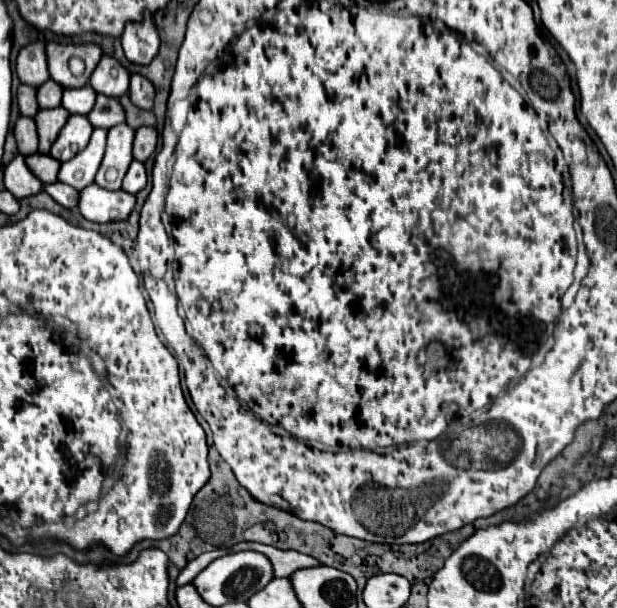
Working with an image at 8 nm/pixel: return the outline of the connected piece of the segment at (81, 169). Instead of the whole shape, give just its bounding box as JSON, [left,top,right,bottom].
[59,129,107,191]

